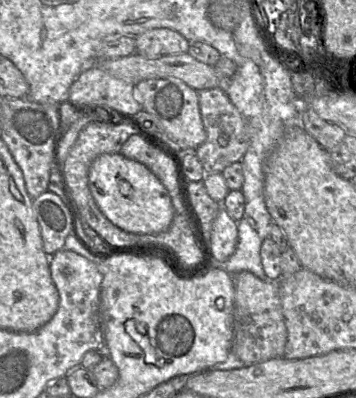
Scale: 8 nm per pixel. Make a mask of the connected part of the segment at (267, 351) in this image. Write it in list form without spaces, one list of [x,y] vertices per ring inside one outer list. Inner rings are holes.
[[[248,271],[231,275],[235,288],[234,337],[231,356],[237,357],[245,366],[283,357],[287,329],[278,293],[278,283],[261,280]]]

